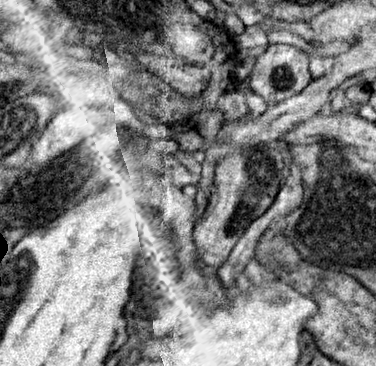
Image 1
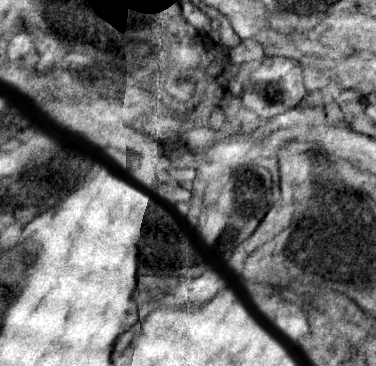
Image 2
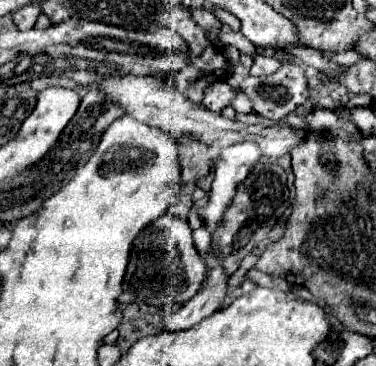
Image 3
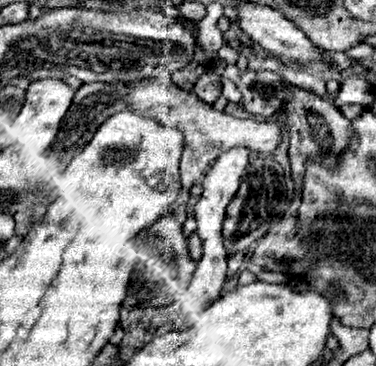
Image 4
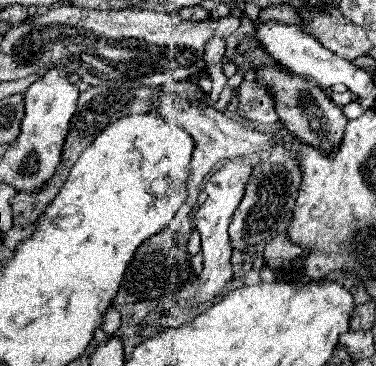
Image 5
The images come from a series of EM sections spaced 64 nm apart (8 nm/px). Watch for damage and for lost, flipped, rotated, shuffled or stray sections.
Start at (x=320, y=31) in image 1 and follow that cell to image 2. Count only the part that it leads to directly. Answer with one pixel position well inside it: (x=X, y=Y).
(x=358, y=36)

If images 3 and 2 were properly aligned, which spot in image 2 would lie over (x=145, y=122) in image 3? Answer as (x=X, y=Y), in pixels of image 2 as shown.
(x=130, y=124)

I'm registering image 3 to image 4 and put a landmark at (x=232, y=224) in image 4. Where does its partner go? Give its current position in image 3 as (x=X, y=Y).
(x=237, y=228)

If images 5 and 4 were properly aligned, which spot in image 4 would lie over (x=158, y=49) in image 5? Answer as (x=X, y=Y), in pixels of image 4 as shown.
(x=153, y=45)

